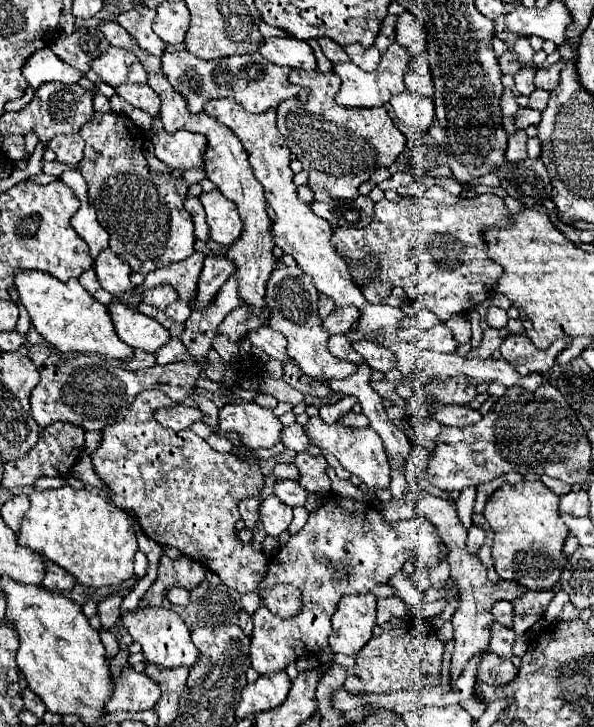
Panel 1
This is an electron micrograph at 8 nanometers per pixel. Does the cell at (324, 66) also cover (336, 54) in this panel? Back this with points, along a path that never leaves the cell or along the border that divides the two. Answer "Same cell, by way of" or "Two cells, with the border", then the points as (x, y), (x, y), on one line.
Two cells, with the border (318, 39), (318, 44), (320, 44), (322, 52), (324, 52), (326, 58), (328, 58), (328, 60), (330, 60), (330, 62), (332, 62), (333, 65)

